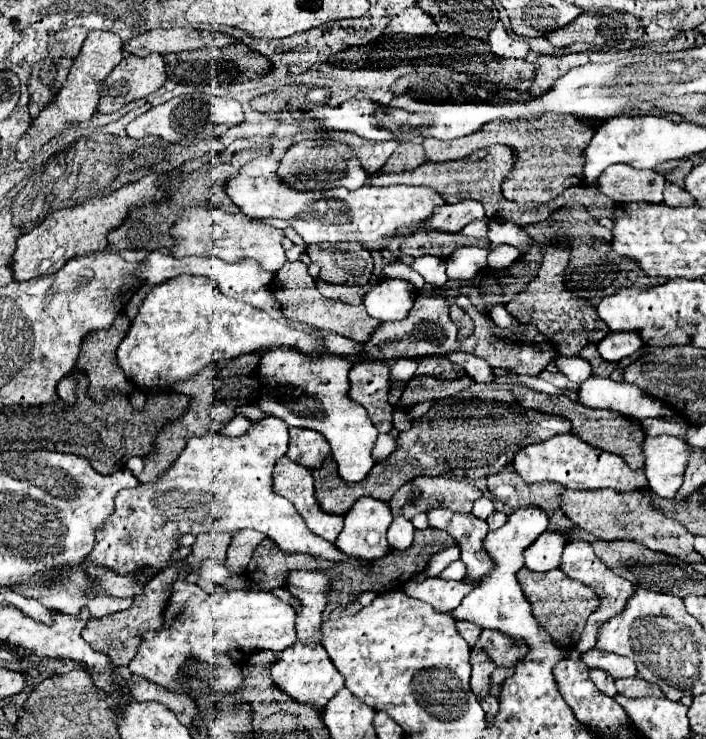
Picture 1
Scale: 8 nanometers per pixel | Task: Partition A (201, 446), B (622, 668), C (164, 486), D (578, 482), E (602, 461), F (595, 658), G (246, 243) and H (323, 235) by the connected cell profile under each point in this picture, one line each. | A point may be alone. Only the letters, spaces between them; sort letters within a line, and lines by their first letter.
A C
B F
D E
G
H

